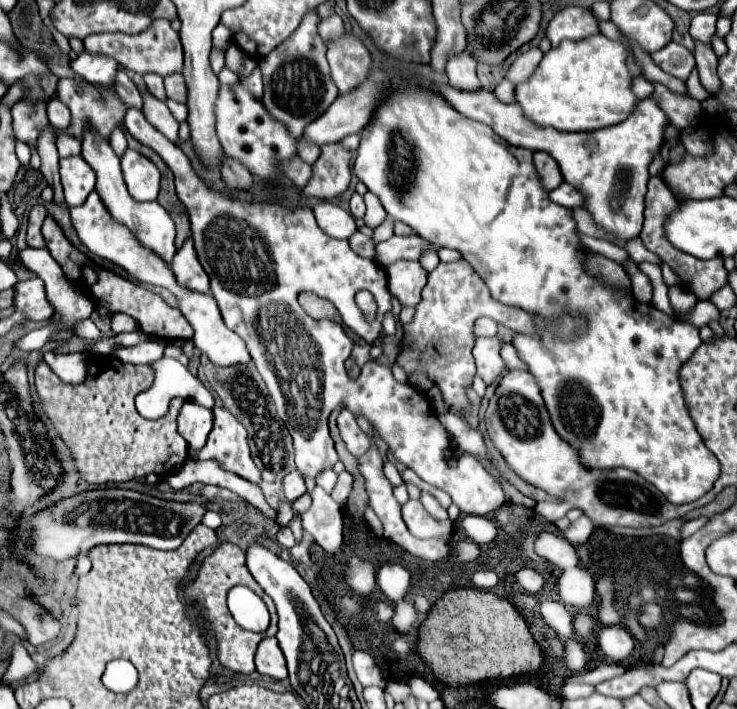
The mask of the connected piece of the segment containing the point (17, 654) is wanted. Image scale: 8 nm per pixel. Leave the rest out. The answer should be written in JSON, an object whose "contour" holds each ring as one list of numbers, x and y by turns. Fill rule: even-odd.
{"contour":[[17,643,12,651,11,663,9,663,2,680,7,684,11,684,15,681,27,679,38,672,39,668,34,664,31,657,27,655,25,647,21,643]]}

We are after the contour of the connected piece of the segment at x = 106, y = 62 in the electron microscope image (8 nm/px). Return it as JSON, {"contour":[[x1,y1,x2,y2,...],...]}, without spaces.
{"contour":[[83,51,75,61,71,61,71,69,79,77,87,79,89,83,109,87,115,81,115,75,117,75,117,61,113,61,111,57,91,55,91,53]]}

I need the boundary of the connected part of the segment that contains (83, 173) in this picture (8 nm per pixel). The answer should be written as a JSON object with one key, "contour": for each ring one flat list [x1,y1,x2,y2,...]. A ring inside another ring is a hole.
{"contour":[[81,157,60,159,59,173,69,207,83,205,87,195,95,189,95,173]]}

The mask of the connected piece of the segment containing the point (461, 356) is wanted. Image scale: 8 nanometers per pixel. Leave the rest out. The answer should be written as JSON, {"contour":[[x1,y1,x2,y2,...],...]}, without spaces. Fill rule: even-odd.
{"contour":[[439,263,431,273,429,281,423,287,423,299,417,305,415,319,409,325,403,325,403,335,411,343,409,349,403,349,397,355,397,361,407,373,421,371,430,381,436,384,449,407,453,409,469,409,469,399,465,395,465,387,471,385,475,377,475,361,471,355,475,337,473,323,479,317,505,319,505,327,517,333,533,333,533,317,523,313,517,307,507,307,495,301,487,289,487,285,479,279,479,275,465,263]]}

